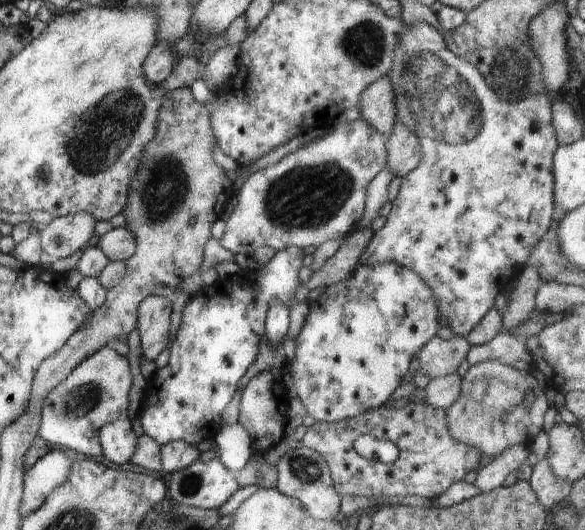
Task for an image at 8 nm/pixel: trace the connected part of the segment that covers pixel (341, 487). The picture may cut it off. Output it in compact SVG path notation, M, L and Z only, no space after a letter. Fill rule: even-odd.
M411 403L401 409L381 406L337 422L316 420L311 427L307 428L303 439L299 440L299 445L316 451L325 459L325 463L329 465L329 471L331 471L335 491L340 496L349 495L349 497L368 497L369 499L374 497L380 501L395 501L399 497L407 497L407 495L419 495L419 497L434 500L447 491L453 483L463 480L469 471L478 471L481 457L483 457L483 453L477 451L477 447L471 447L453 439L453 435L449 433L449 427L447 427L446 410L427 403ZM361 435L371 435L375 439L391 441L397 452L395 459L392 462L383 462L379 459L361 457L353 449L355 440Z

